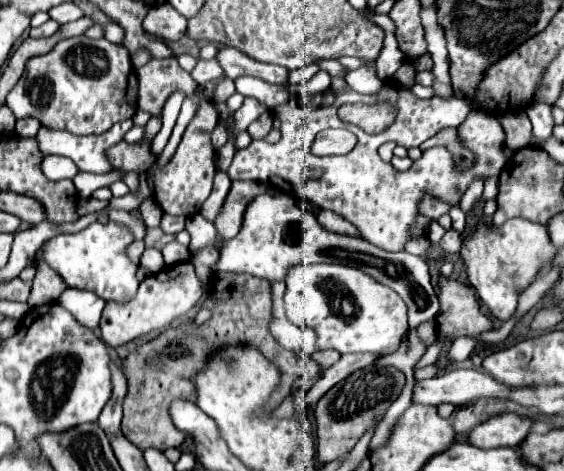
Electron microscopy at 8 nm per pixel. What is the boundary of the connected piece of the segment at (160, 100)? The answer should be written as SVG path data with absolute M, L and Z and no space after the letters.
M176 56L154 58L146 66L136 70L138 74L138 108L150 116L162 116L162 108L172 92L182 92L186 98L192 96L198 84L192 76L180 68Z

